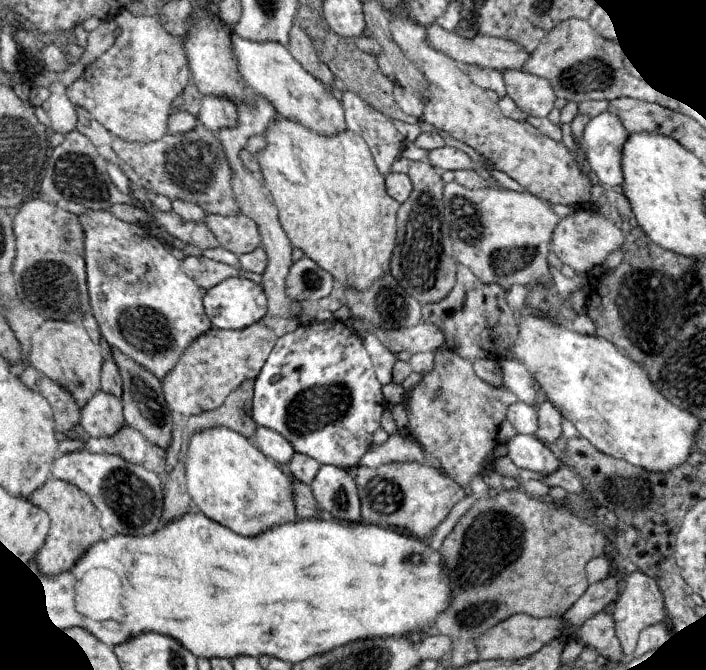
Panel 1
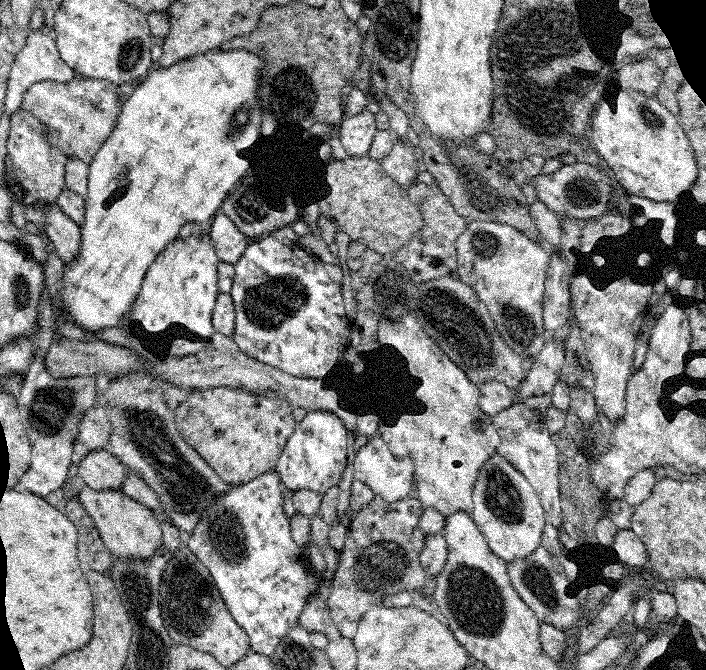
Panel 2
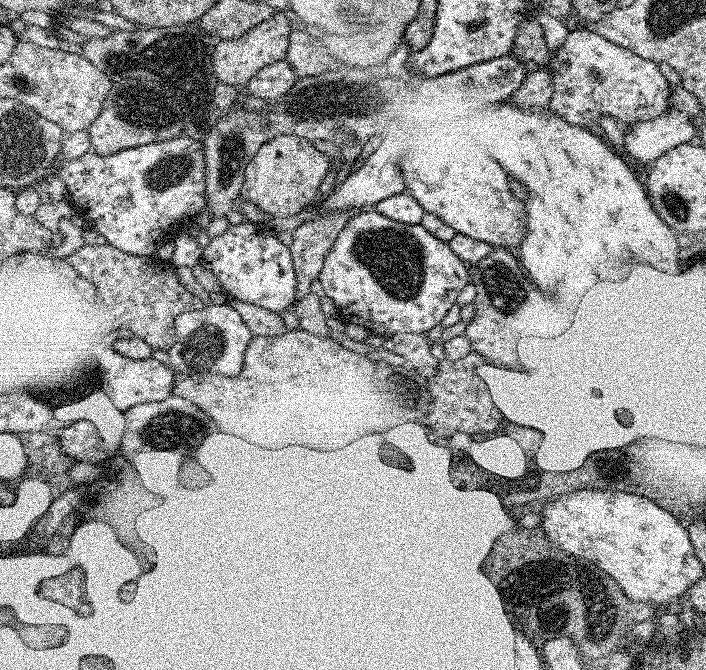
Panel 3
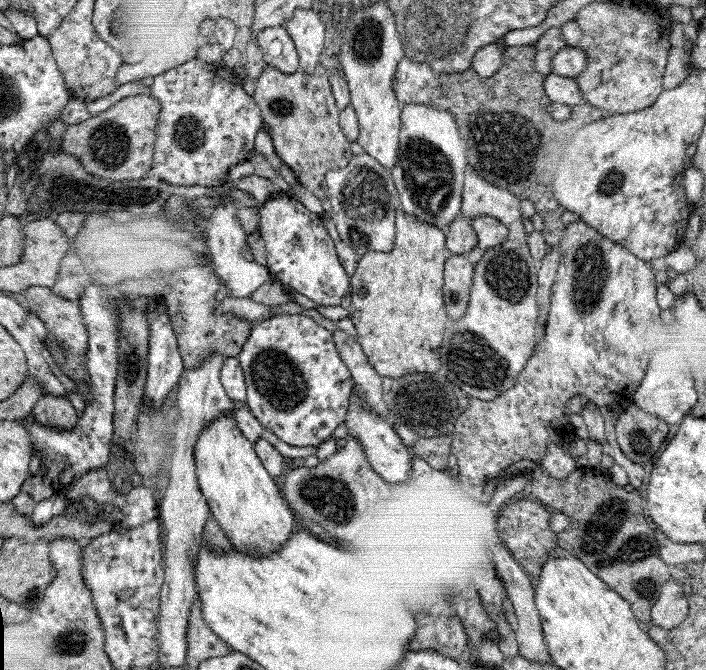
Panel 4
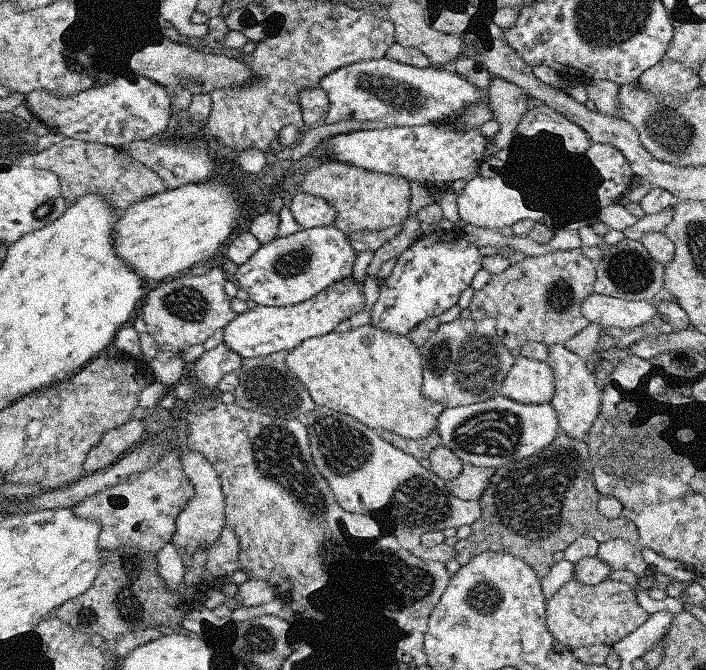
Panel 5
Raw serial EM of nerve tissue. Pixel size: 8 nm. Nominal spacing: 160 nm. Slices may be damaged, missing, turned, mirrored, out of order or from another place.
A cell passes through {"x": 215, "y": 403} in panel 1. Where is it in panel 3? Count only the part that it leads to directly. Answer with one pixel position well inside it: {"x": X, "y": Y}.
{"x": 284, "y": 175}

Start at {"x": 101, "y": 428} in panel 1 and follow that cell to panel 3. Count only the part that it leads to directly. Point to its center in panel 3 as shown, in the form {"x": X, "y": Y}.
{"x": 308, "y": 55}

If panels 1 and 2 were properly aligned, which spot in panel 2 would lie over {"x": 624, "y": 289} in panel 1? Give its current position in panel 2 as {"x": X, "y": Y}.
{"x": 541, "y": 148}

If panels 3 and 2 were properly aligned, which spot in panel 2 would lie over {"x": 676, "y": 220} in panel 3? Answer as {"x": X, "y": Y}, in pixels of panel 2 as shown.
{"x": 150, "y": 48}

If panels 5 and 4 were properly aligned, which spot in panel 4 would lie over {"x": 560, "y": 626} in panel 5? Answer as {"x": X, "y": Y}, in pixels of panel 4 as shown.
{"x": 647, "y": 104}

